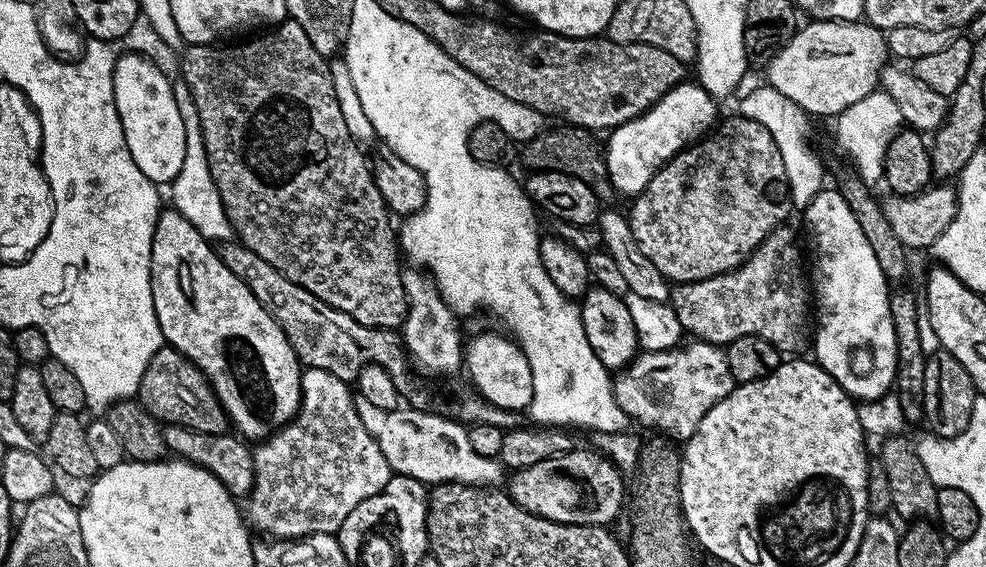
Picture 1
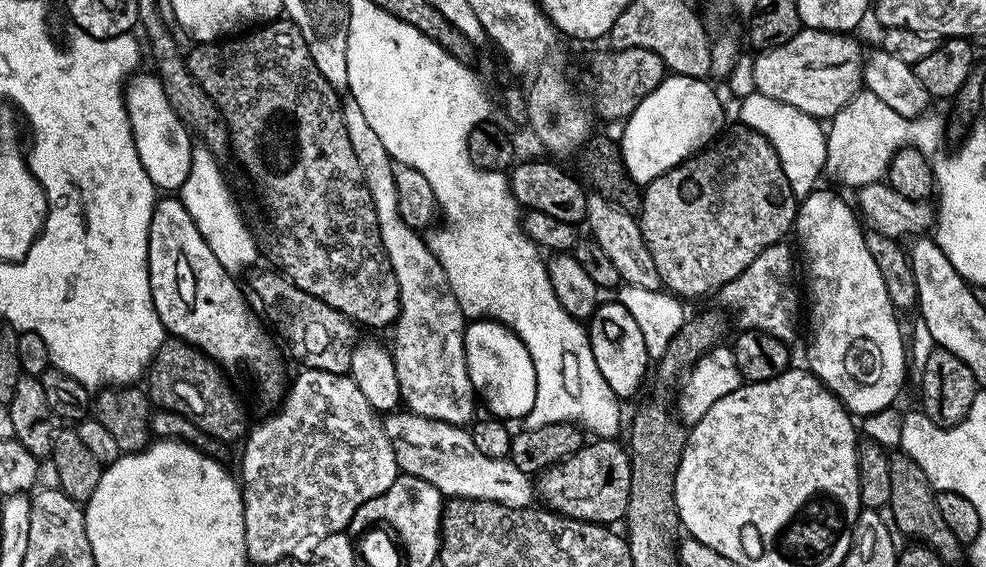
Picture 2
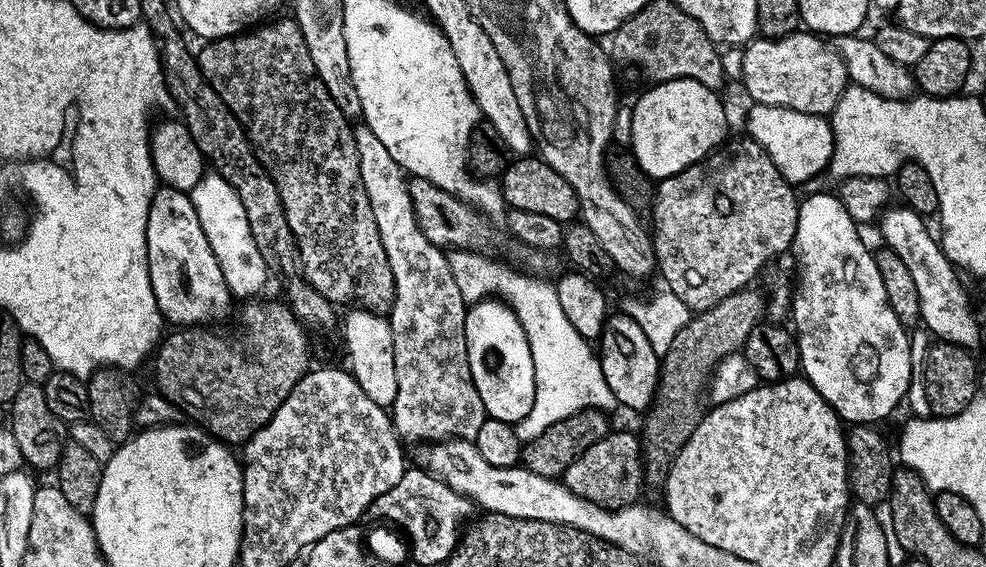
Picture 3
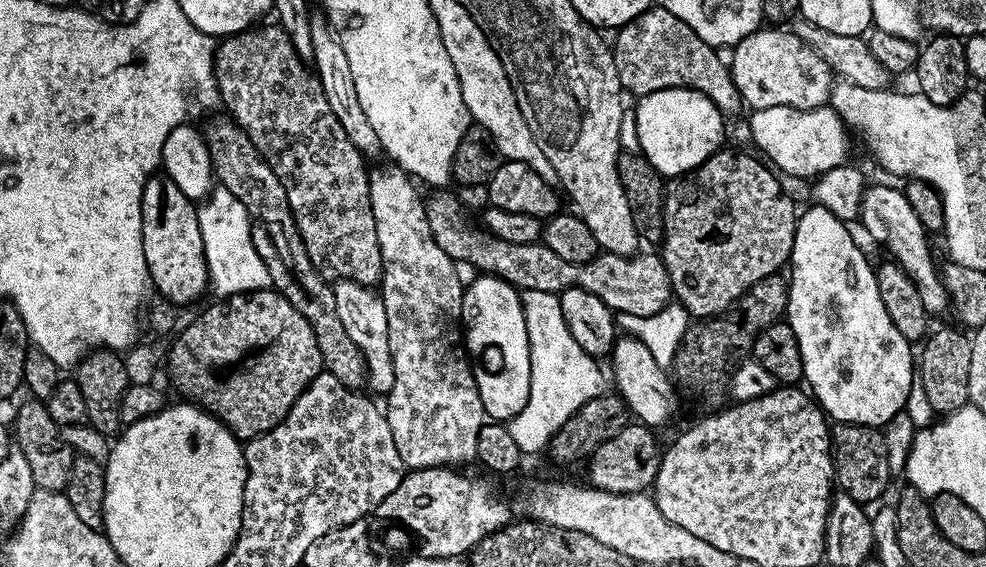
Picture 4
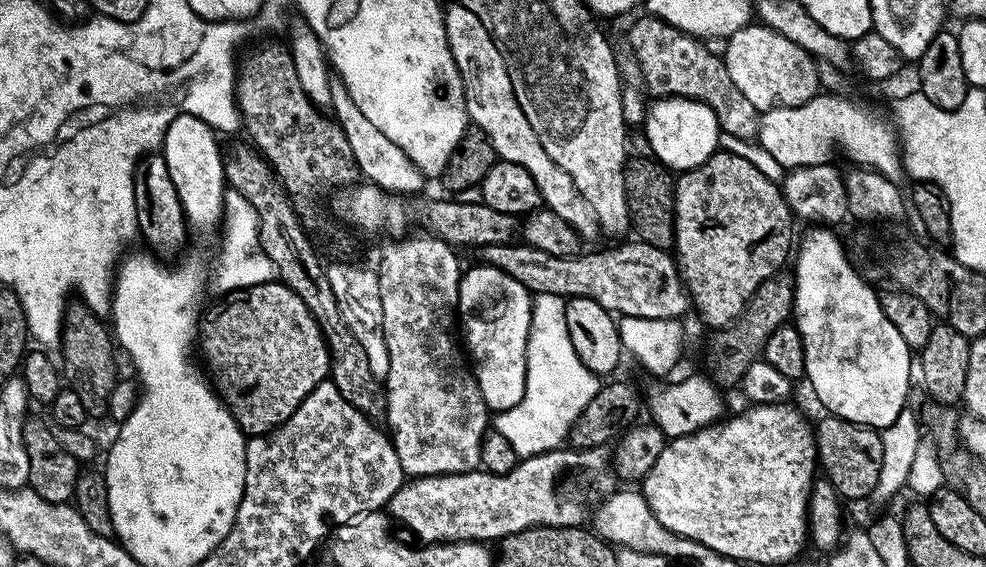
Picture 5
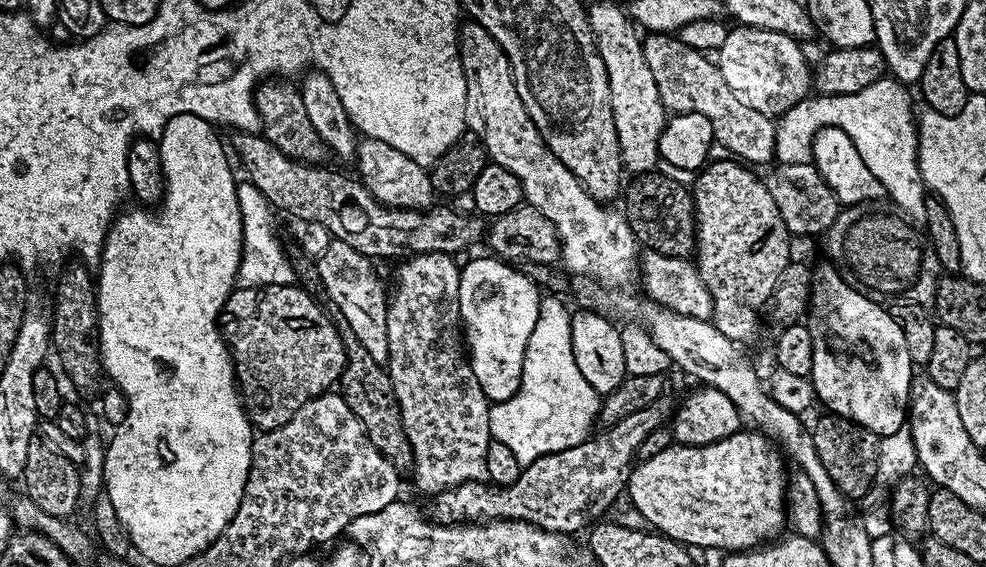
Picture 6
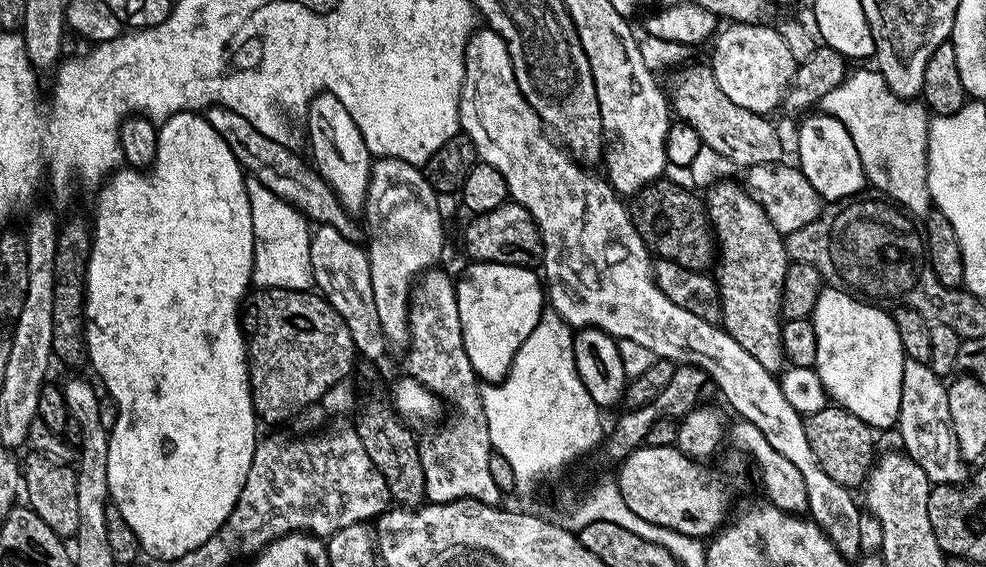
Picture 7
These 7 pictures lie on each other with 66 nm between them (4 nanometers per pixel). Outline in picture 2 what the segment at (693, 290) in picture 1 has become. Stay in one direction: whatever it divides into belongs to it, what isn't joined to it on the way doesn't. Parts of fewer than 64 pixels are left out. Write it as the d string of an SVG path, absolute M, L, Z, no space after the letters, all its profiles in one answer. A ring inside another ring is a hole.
M781 242L762 250L738 278L722 286L718 299L736 315L744 330L768 332L777 340L792 342L796 336L796 315L802 308L802 296L796 293L796 276L792 273L792 252L787 243Z

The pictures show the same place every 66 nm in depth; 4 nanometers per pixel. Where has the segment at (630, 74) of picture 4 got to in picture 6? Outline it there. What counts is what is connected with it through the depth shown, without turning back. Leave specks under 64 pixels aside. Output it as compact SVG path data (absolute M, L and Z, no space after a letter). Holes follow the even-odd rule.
M653 32L643 37L644 57L646 66L650 66L650 74L654 74L654 82L658 86L660 101L669 113L697 112L706 118L712 127L715 143L725 148L725 153L731 154L741 162L749 165L764 164L776 155L776 120L766 114L758 114L754 106L746 106L730 86L726 86L726 78L722 78L719 63L711 55L699 52L689 44L683 44L679 38L672 34Z

